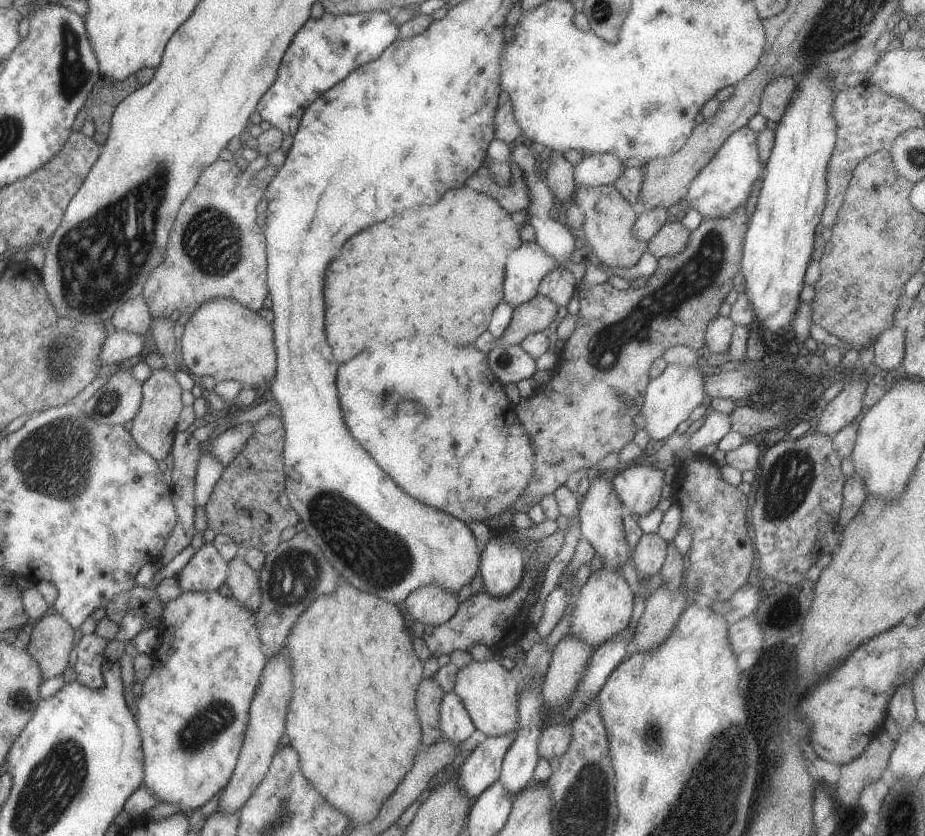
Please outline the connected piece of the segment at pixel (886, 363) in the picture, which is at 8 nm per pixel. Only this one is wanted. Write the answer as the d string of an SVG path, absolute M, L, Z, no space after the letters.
M894 324L882 332L872 345L875 363L886 370L897 369L905 355L905 329Z

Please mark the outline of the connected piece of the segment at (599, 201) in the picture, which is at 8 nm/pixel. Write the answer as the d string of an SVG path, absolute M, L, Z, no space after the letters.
M613 184L581 186L576 190L575 202L583 210L585 218L583 235L580 237L583 250L589 252L603 268L630 268L648 251L647 244L633 235L639 210L635 209Z

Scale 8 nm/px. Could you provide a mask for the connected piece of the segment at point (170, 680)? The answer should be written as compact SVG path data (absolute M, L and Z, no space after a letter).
M207 588L203 590L185 590L180 593L178 598L165 603L162 618L163 626L160 628L164 632L164 638L162 638L164 642L162 642L161 649L162 658L154 658L152 672L142 685L142 696L140 698L136 697L138 712L134 716L141 732L144 753L145 775L143 785L149 788L160 801L179 804L182 812L190 814L200 809L220 790L225 788L233 775L245 741L246 729L249 723L249 708L256 694L267 656L259 635L255 612L252 612L242 601L239 601L232 595L223 596L218 589L214 591L210 591Z

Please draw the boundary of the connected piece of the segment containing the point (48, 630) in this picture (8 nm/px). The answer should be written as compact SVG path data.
M60 614L39 619L25 644L38 661L43 680L62 674L74 648L76 629Z

